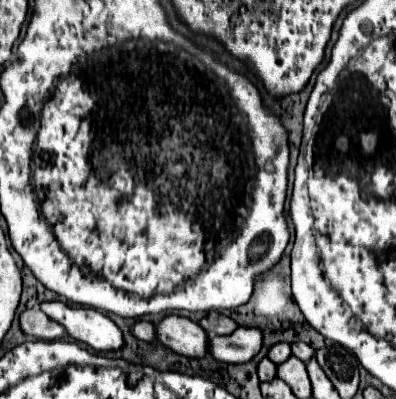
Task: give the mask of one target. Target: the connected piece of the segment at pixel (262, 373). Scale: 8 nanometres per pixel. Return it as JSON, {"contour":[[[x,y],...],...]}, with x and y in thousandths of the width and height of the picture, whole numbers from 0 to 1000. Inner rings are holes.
{"contour":[[[662,897],[657,912],[652,912],[652,947],[657,947],[657,957],[687,952],[692,942],[697,942],[697,917],[677,897]]]}

